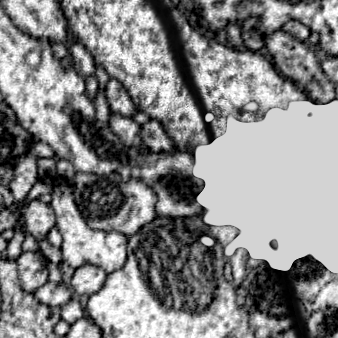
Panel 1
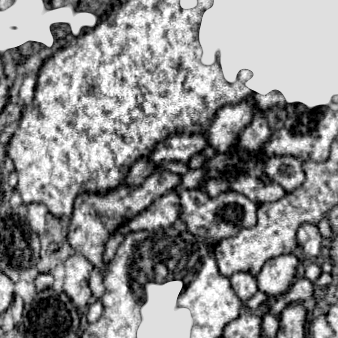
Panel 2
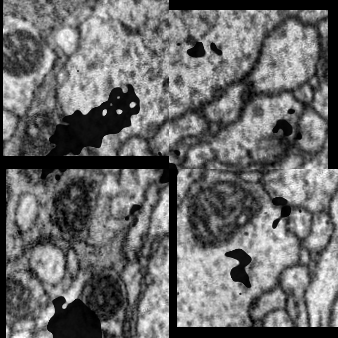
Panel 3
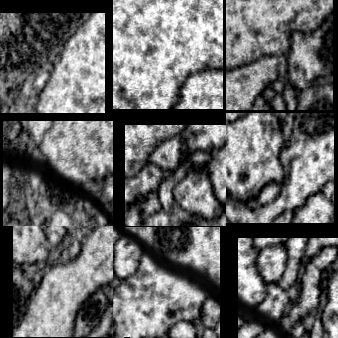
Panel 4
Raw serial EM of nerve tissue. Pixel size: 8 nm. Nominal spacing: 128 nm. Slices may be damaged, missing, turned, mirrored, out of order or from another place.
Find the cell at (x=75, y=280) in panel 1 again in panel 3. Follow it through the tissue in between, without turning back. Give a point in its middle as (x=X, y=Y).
(x=299, y=222)

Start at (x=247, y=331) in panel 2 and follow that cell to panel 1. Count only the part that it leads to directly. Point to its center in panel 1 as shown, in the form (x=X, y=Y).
(x=50, y=294)

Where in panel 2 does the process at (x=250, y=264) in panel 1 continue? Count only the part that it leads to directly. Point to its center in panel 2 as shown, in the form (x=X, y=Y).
(x=78, y=269)

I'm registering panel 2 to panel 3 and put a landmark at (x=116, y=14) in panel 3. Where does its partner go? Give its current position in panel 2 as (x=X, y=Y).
(x=86, y=55)

